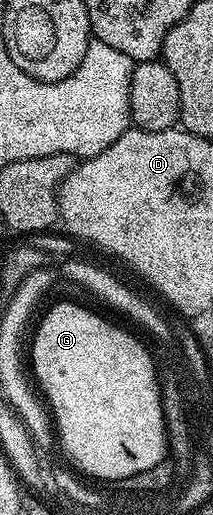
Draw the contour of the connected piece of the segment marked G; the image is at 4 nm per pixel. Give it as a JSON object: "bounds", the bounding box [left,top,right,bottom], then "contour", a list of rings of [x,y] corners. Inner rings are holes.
{"bounds":[29,301,169,480],"contour":[[[59,301],[40,319],[35,329],[35,342],[29,345],[29,365],[35,368],[46,404],[49,409],[51,404],[55,412],[55,425],[59,428],[59,441],[64,451],[88,478],[125,480],[164,460],[169,438],[164,426],[155,362],[153,354],[133,334],[118,329],[113,322],[83,305]]]}

